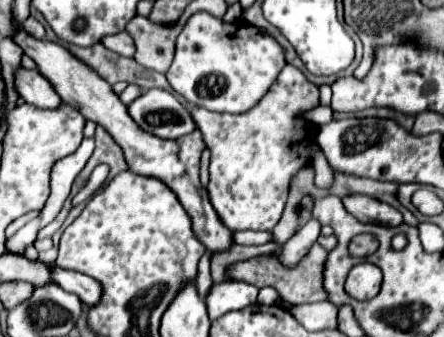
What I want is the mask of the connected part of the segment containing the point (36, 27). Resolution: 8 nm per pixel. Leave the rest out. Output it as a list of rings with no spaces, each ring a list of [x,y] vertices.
[[[35,17],[25,19],[23,25],[25,25],[25,31],[27,33],[33,33],[33,37],[45,37],[45,29],[43,29],[43,25]]]

